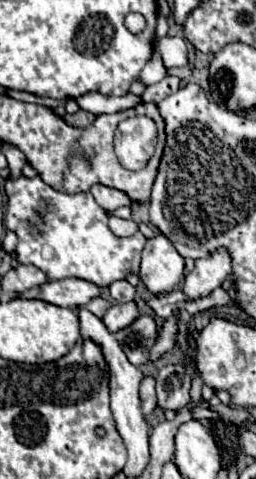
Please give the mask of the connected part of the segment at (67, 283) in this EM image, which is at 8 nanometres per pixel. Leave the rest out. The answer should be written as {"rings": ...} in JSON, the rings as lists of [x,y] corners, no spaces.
{"rings":[[[60,279],[60,281],[48,281],[42,287],[24,291],[22,295],[18,293],[16,297],[22,299],[42,299],[46,303],[58,305],[58,307],[82,307],[86,305],[90,299],[100,295],[100,287],[96,287],[94,283],[82,281],[82,279]]]}

